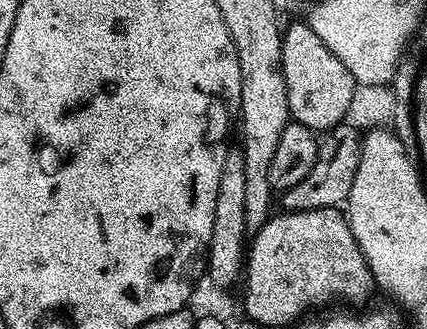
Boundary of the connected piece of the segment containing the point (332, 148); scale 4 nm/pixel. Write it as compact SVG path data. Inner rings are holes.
M339 126L331 128L328 135L318 145L318 157L304 182L296 182L287 192L281 193L280 200L287 213L307 212L321 208L338 208L349 201L352 182L356 178L356 170L360 166L362 153L362 136L354 128Z

